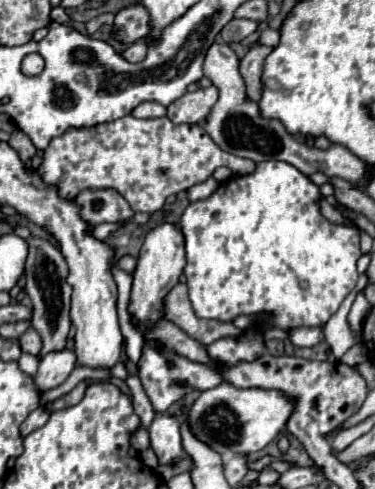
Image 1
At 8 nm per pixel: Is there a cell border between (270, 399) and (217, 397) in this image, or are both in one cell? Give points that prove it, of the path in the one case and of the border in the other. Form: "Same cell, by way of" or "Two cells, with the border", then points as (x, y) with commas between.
Same cell, by way of (241, 407)

